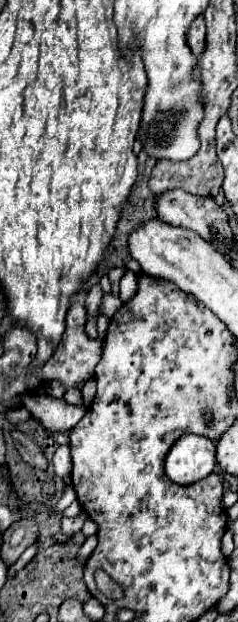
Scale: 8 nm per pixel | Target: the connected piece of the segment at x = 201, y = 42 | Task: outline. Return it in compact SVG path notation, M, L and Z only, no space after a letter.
M196 17L194 23L190 25L190 31L188 31L188 45L192 49L194 55L200 55L206 47L206 27L204 27L204 17Z

